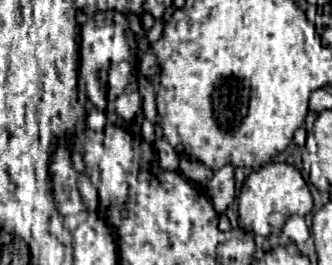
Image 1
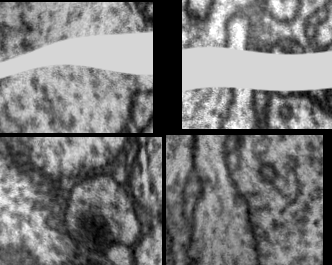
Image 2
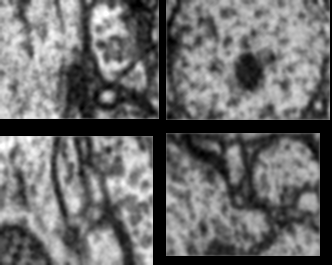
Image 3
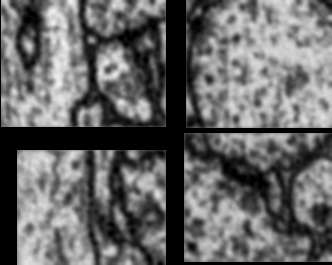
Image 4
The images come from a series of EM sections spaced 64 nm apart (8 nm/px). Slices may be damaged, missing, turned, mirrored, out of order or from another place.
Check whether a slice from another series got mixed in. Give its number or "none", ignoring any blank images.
none

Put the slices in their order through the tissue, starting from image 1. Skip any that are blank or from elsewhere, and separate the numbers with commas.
1, 3, 4, 2

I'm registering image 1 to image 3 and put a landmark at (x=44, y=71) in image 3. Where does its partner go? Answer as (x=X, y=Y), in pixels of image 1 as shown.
(x=33, y=86)

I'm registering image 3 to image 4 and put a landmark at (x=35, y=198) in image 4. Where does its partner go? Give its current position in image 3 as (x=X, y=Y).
(x=0, y=145)

